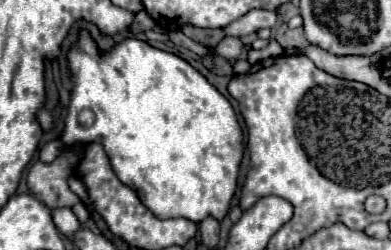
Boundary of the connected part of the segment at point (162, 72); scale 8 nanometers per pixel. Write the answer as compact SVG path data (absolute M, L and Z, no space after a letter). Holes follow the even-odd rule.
M83 32L77 40L77 44L69 50L69 68L71 68L71 74L73 74L73 92L71 92L71 104L69 104L69 114L67 114L67 122L65 122L65 132L63 132L63 142L67 146L71 146L73 142L99 142L103 144L107 156L111 158L111 164L113 164L113 170L117 174L117 178L127 184L131 190L137 192L137 196L141 198L141 202L145 202L145 206L157 214L159 218L187 218L195 224L199 224L201 220L205 220L207 216L213 216L215 220L223 220L227 214L229 214L229 208L231 208L231 200L237 192L237 178L239 178L239 166L241 166L241 160L243 160L243 132L239 128L239 122L237 122L237 116L235 116L235 110L231 108L229 100L219 94L207 80L205 76L201 76L191 64L187 64L183 58L171 54L171 52L163 52L163 50L157 50L157 48L151 48L147 42L141 42L137 38L129 38L125 40L123 44L115 46L109 54L101 56L93 44L93 40L87 36L87 32ZM83 110L91 110L95 114L95 120L91 126L83 126L79 122L79 114Z

